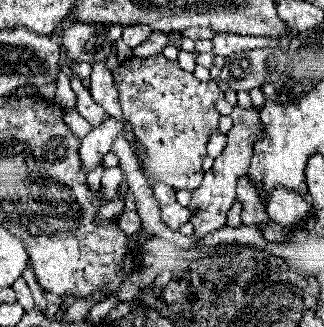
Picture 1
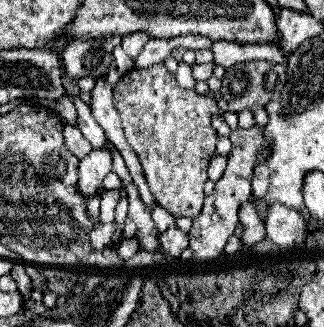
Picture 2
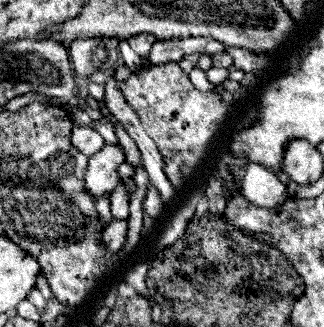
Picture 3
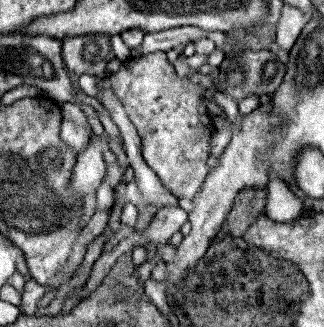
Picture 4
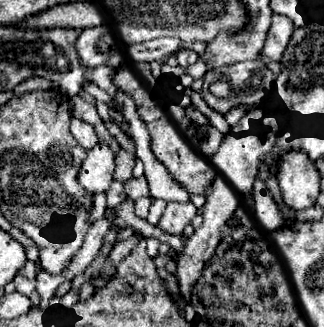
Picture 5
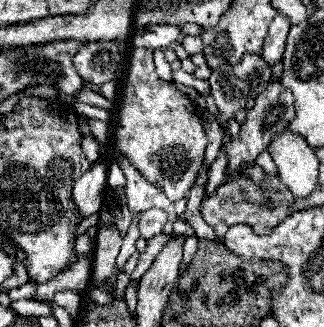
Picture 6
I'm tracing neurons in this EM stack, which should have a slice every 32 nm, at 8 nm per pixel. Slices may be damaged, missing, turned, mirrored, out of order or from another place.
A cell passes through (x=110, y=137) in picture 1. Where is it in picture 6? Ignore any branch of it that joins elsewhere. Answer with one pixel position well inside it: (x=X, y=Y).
(x=90, y=192)

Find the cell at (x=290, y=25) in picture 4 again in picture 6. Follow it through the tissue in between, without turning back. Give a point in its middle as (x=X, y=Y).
(x=274, y=44)

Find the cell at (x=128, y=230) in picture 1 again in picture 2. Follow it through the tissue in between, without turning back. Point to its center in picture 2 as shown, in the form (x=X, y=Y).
(x=127, y=247)

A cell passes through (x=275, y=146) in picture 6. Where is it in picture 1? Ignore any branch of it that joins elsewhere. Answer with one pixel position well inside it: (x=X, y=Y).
(x=323, y=180)

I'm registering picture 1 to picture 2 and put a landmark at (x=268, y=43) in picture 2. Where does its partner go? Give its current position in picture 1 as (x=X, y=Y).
(x=268, y=33)

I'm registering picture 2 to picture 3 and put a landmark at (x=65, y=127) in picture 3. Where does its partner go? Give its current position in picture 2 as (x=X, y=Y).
(x=56, y=130)

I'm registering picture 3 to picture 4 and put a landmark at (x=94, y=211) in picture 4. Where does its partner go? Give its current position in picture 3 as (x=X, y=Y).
(x=108, y=223)

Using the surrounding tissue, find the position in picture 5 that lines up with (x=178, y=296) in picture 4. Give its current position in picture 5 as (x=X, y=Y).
(x=194, y=286)

